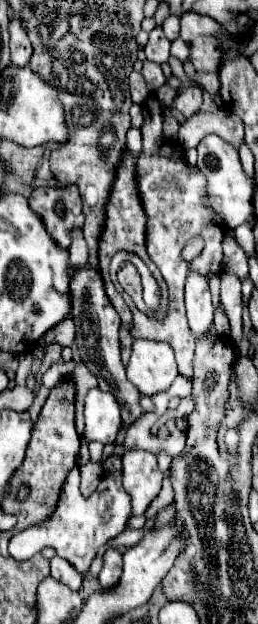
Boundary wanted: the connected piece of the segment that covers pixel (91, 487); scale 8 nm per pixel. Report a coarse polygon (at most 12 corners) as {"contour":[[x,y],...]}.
{"contour":[[91,461],[79,465],[81,493],[89,497],[97,489],[103,469]]}

